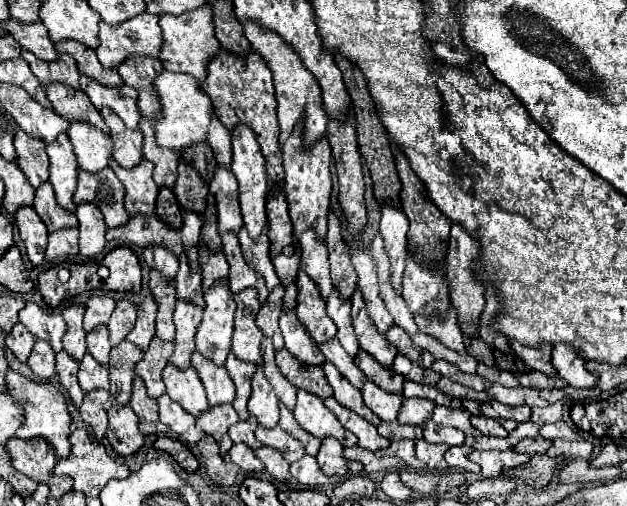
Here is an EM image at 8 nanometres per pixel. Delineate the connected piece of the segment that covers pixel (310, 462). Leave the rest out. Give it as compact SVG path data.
M304 456L302 460L290 464L290 474L304 486L304 488L318 488L326 484L338 484L340 478L336 476L326 476L314 456Z

